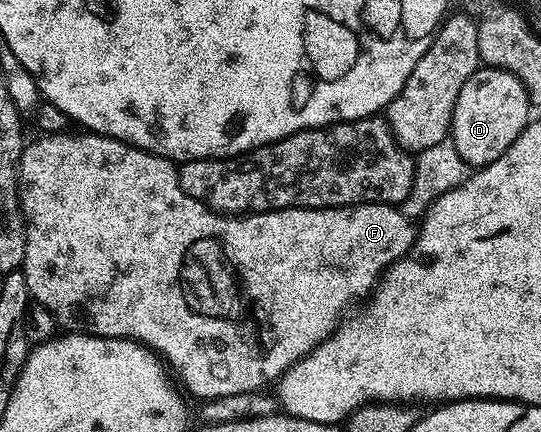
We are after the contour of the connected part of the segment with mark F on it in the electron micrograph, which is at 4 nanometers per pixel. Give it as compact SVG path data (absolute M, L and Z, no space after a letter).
M67 131L64 133L48 133L38 135L34 142L27 144L22 150L22 157L18 161L18 204L22 206L22 220L26 227L26 254L22 260L21 272L26 276L28 283L28 291L31 298L40 302L44 307L48 307L48 311L52 311L52 315L58 318L61 328L66 331L75 333L91 333L97 337L127 337L130 341L141 341L143 345L147 345L150 349L160 354L169 364L178 371L186 383L185 388L189 393L195 393L198 397L238 397L241 393L254 393L257 389L262 389L266 384L277 382L284 371L288 371L288 367L292 366L299 358L308 354L326 337L334 332L339 324L340 318L343 316L342 308L349 301L354 301L357 297L363 298L373 290L377 280L386 272L386 268L393 261L398 261L403 255L410 250L414 245L416 236L416 225L411 218L402 214L401 208L392 205L377 205L376 203L368 203L367 205L341 205L335 209L273 209L267 213L248 213L245 215L227 215L225 213L216 213L209 209L202 201L192 199L192 195L188 195L180 187L178 182L178 170L175 162L168 160L166 157L161 157L155 153L149 153L143 149L138 149L134 145L125 145L123 141L117 141L111 137L101 137L99 133L91 133L89 131Z

